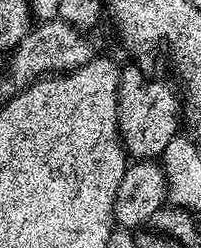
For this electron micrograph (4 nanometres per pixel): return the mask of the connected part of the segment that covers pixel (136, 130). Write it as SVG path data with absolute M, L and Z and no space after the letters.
M123 67L118 74L118 133L122 139L122 146L126 149L127 157L135 161L157 161L162 151L172 142L174 136L180 132L180 96L162 80L149 80L138 68Z

